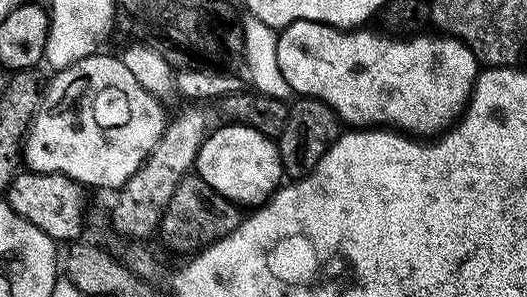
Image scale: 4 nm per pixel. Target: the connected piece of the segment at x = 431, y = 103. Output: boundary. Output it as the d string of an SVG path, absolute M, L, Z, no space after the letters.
M296 21L281 28L276 45L276 61L280 61L280 73L284 73L284 81L288 81L291 92L308 99L324 101L337 113L343 124L350 123L346 125L354 129L397 129L399 132L409 133L414 137L437 137L443 131L453 127L458 116L466 110L470 102L470 94L474 91L474 82L480 74L480 64L476 56L458 39L449 37L421 39L423 36L418 33L411 34L409 37L391 37L386 33L377 35L374 31L366 30L370 29L339 29L329 27L326 23L313 23L312 21Z

